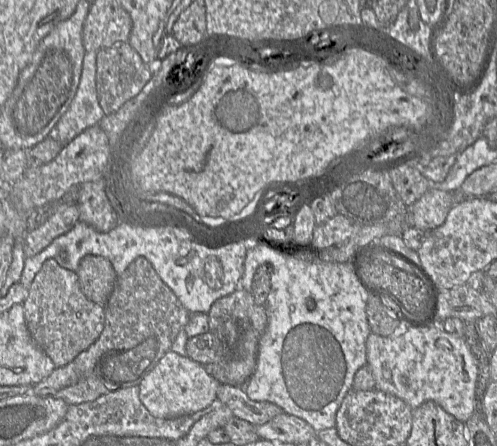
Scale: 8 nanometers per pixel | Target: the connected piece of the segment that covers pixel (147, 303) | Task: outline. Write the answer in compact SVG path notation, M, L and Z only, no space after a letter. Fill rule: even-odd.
M138 257L117 276L116 285L105 305L105 325L97 340L68 364L56 367L49 376L32 386L31 392L41 397L60 398L69 405L74 405L93 401L118 389L139 386L165 353L171 350L172 344L191 315L161 280L151 263L145 257Z

